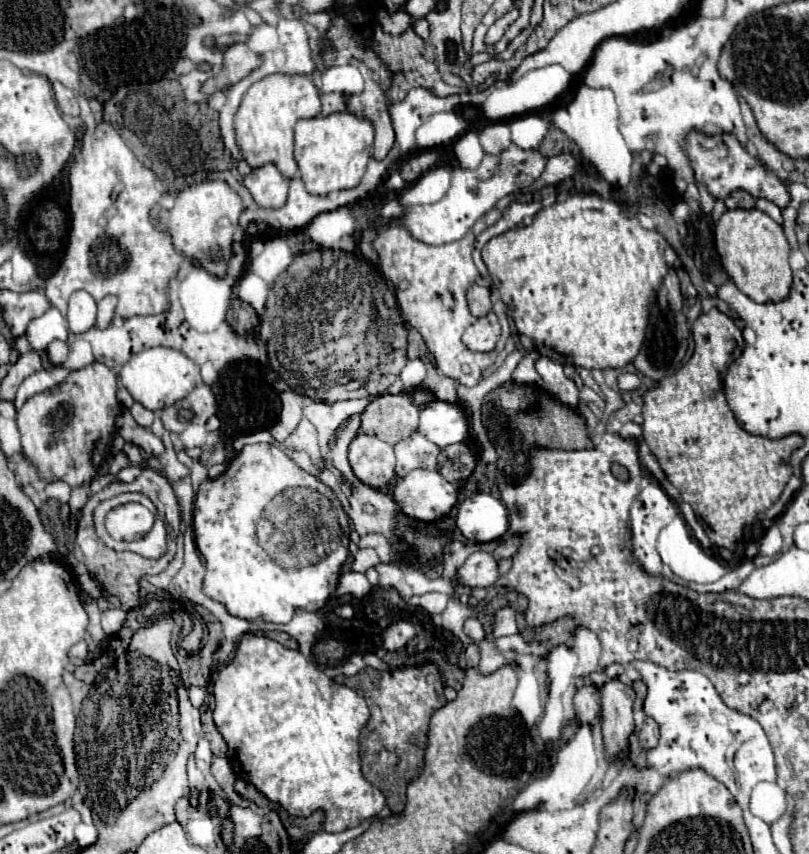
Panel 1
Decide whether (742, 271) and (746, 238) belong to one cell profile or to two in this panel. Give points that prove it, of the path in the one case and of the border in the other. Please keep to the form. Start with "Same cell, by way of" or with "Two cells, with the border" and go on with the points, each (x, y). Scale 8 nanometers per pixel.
Same cell, by way of (733, 267)

